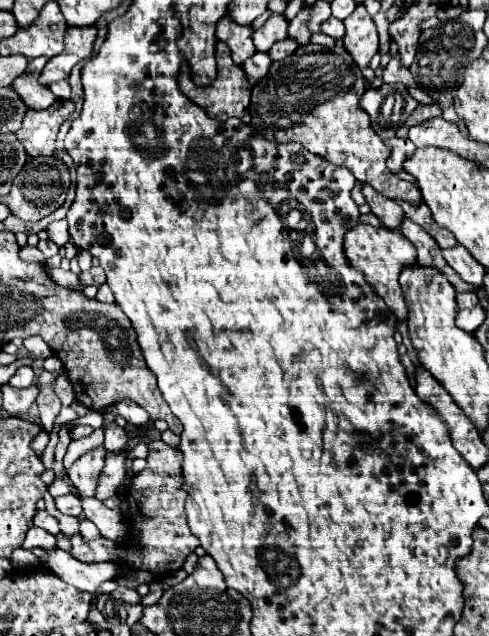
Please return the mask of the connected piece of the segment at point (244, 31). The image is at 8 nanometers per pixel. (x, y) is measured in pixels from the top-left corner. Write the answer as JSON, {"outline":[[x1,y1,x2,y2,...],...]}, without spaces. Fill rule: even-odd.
{"outline":[[224,16,218,22,218,30,216,30,218,36,216,38,230,46,232,60,236,64,244,64,244,60,256,52,254,42,252,42,252,32,254,32,252,26,240,26,230,16]]}

